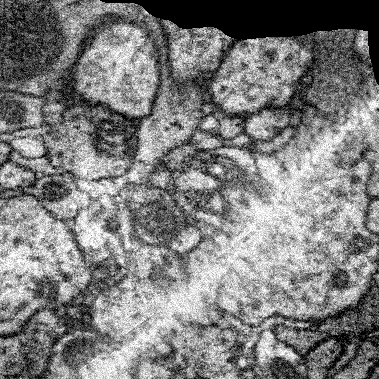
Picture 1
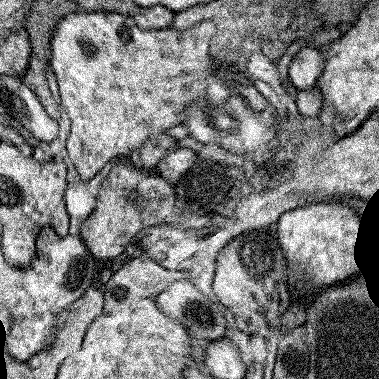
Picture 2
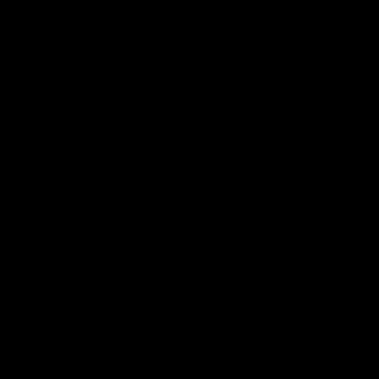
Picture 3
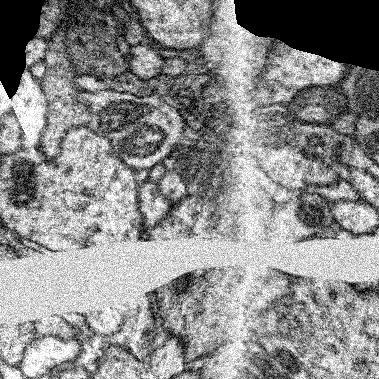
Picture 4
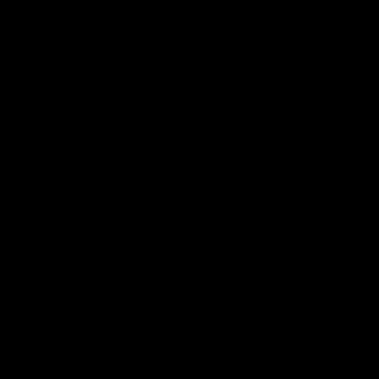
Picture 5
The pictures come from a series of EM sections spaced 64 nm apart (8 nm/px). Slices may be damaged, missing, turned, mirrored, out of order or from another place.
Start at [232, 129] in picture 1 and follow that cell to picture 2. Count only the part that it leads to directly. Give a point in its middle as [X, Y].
[309, 103]

